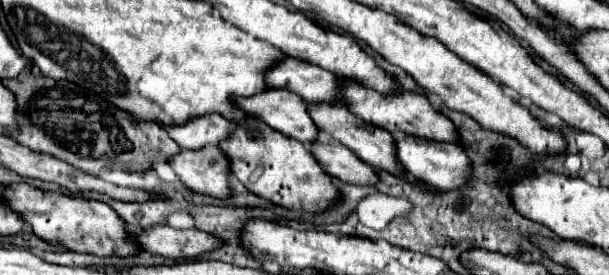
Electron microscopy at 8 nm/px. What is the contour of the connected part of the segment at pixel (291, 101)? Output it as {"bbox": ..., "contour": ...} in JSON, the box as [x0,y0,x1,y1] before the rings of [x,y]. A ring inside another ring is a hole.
{"bbox":[235,89,317,143],"contour":[[[263,89],[263,93],[251,97],[235,97],[235,105],[259,117],[275,131],[301,143],[311,143],[317,137],[317,127],[307,113],[307,103],[289,89]]]}

